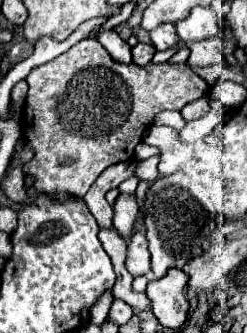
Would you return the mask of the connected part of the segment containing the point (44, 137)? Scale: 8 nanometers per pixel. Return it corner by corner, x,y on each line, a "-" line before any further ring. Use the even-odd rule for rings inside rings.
83,39
83,43
77,43
71,51
59,55
59,59
53,59
51,63
35,67
29,75
29,93
25,101
25,115
21,119
21,131
35,149
35,157
29,165
23,165
23,171
37,179
35,189
41,193
69,191
83,197
109,165
133,159
135,147
143,139
143,131
147,131
159,111
179,111
183,105
201,99
207,93
207,87
207,81
185,63
149,63
145,67
123,65
113,61
97,39

